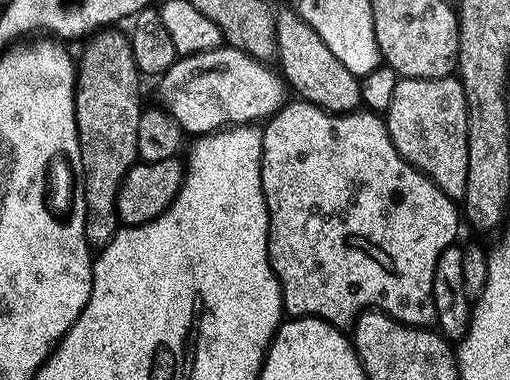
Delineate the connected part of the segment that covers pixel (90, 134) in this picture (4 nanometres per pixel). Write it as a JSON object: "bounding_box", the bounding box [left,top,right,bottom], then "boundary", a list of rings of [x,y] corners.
{"bounding_box":[75,31,142,251],"boundary":[[[97,31],[84,42],[81,58],[75,61],[75,127],[81,148],[81,181],[85,200],[85,238],[90,250],[100,251],[116,235],[117,193],[121,180],[131,166],[138,164],[137,144],[142,144],[139,131],[142,74],[137,72],[135,55],[128,36],[117,31]]]}

